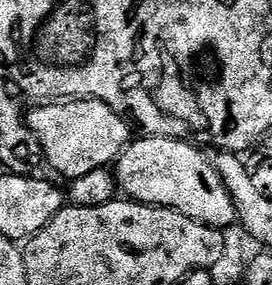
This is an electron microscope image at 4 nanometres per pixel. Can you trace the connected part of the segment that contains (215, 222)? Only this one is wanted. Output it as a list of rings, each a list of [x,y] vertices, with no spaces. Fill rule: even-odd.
[[[145,135],[133,139],[114,162],[119,191],[138,204],[174,208],[194,222],[228,230],[231,224],[237,223],[236,207],[230,198],[230,190],[226,190],[226,182],[222,182],[215,163],[209,157],[207,160],[199,150],[195,143],[187,139],[173,140],[171,136]]]

